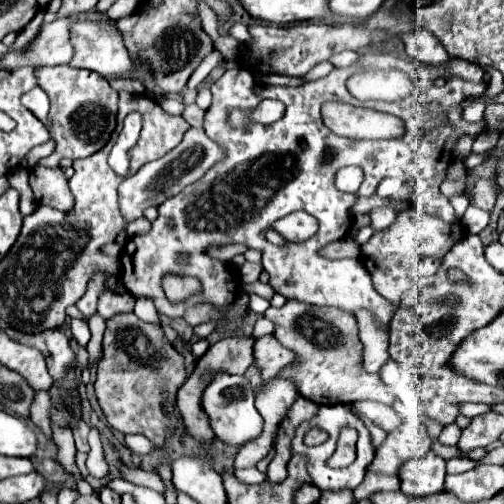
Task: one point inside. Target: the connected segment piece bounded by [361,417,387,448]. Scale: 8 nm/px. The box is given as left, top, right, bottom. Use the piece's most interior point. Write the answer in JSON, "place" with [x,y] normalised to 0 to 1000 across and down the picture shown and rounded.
{"place":[748,863]}

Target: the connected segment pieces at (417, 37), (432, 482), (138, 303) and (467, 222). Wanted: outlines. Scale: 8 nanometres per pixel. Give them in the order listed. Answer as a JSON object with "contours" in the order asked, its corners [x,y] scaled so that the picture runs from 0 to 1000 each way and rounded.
{"contours":[[[[851,60],[808,63],[808,67],[796,67],[796,75],[808,87],[812,111],[835,127],[871,127],[895,115],[875,91],[875,83]]],[[[867,901],[819,909],[792,933],[796,972],[812,984],[851,984],[879,972],[883,913]]],[[[264,587],[268,591],[268,623],[288,635],[288,639],[304,639],[304,643],[315,643],[315,631],[312,631],[312,615],[304,607],[304,599],[296,591],[284,591],[284,587]]],[[[931,409],[923,429],[915,433],[915,440],[927,452],[927,460],[950,464],[966,448],[966,440],[970,440],[970,421],[958,421],[958,417],[942,413],[942,409]]]]}

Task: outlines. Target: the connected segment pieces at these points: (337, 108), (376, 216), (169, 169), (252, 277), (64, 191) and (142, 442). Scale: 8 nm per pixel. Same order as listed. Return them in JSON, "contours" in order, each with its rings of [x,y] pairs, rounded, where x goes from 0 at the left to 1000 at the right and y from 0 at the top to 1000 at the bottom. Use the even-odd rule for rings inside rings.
{"contours":[[[[649,202],[641,210],[641,242],[649,254],[657,254],[673,270],[688,274],[792,274],[804,266],[804,246],[796,234],[728,218],[728,214],[704,214],[677,202]]],[[[760,409],[760,413],[744,413],[736,417],[736,448],[744,456],[760,456],[768,448],[776,448],[784,440],[784,429],[788,429],[788,417],[780,409]]],[[[375,254],[351,294],[343,294],[323,313],[288,325],[272,345],[248,353],[236,365],[236,405],[240,405],[244,429],[252,433],[252,440],[260,440],[260,437],[284,429],[284,417],[292,409],[315,409],[327,393],[355,385],[367,369],[403,353],[403,345],[411,337],[419,337],[419,329],[427,329],[427,321],[438,321],[442,306],[450,306],[442,298],[442,290],[435,290],[431,282],[419,282],[419,274],[411,274],[403,254]]],[[[486,520],[478,528],[478,556],[498,563],[498,560],[506,560],[514,552],[518,540],[522,540],[522,524],[518,520],[510,520],[510,524],[506,520]]],[[[69,329],[58,345],[58,369],[69,385],[73,405],[93,405],[121,421],[137,421],[149,405],[121,333]]],[[[268,861],[268,865],[248,865],[248,881],[268,897],[268,901],[276,901],[276,905],[292,905],[292,901],[300,901],[308,889],[304,889],[304,881],[288,869],[288,865],[276,865],[276,861]]]]}

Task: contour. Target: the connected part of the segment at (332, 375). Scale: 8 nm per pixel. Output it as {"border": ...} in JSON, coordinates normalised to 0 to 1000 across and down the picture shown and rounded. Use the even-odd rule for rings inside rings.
{"border":[[[569,595],[558,611],[534,607],[526,615],[526,627],[546,639],[546,659],[542,667],[573,694],[585,698],[585,706],[597,710],[597,726],[581,734],[581,750],[593,766],[597,786],[609,794],[633,802],[633,806],[661,806],[661,802],[700,802],[708,794],[752,794],[752,778],[760,774],[760,758],[748,742],[732,742],[720,730],[720,683],[708,667],[708,635],[700,623],[688,623],[673,611],[629,611],[629,607],[609,607],[605,599],[593,595]]]}

